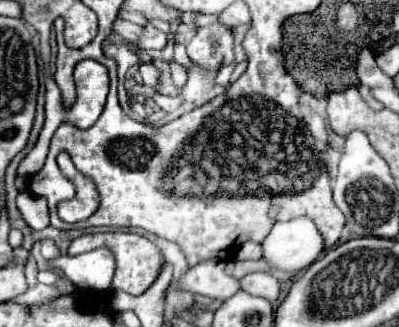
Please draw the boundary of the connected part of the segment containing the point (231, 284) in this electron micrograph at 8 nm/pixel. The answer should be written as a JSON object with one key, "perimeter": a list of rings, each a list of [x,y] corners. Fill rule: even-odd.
{"perimeter":[[[205,261],[191,267],[179,281],[181,289],[207,295],[211,299],[229,299],[239,291],[239,279],[225,275],[223,261]]]}

